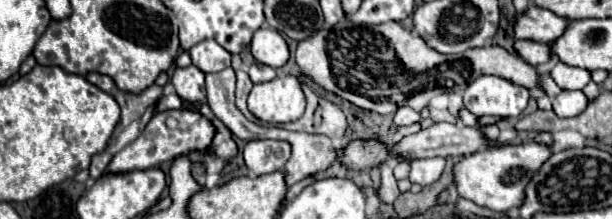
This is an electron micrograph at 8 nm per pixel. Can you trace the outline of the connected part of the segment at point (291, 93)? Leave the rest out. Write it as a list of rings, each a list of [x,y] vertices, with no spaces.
[[[283,76],[255,84],[247,98],[247,106],[261,122],[285,124],[303,116],[305,94],[295,76]]]

